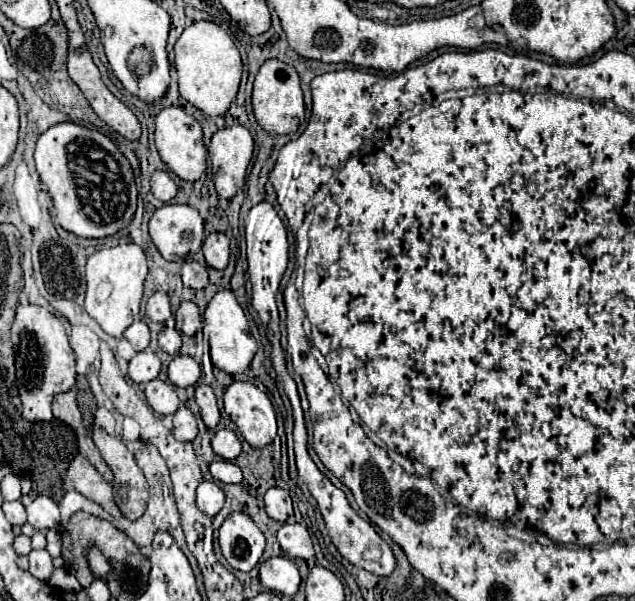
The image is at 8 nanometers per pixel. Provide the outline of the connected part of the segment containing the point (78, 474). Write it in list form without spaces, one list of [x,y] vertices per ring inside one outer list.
[[[77,455],[69,463],[67,479],[65,477],[63,479],[63,490],[65,493],[73,490],[79,491],[87,499],[99,503],[113,517],[121,517],[121,511],[117,509],[117,505],[113,501],[111,485],[95,471],[95,467],[83,455]]]

